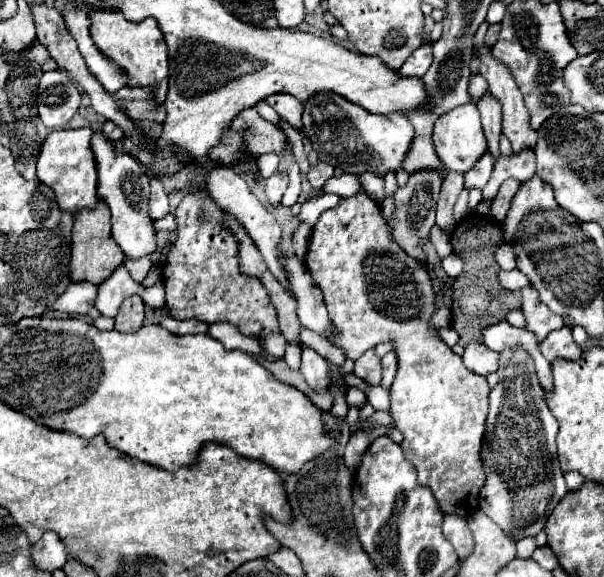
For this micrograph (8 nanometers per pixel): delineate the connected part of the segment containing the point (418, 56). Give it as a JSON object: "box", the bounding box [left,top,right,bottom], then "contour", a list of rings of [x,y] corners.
{"box":[400,45,432,77],"contour":[[[422,45],[416,53],[412,53],[406,63],[400,67],[400,75],[422,77],[432,63],[432,45]]]}

